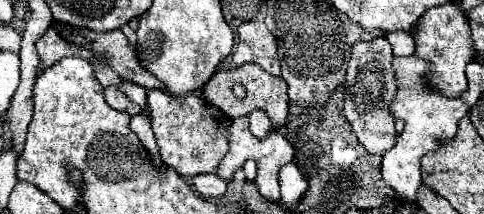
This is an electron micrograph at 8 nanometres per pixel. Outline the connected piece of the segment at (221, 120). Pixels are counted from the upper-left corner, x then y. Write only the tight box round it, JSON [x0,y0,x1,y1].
[148,90,230,176]

